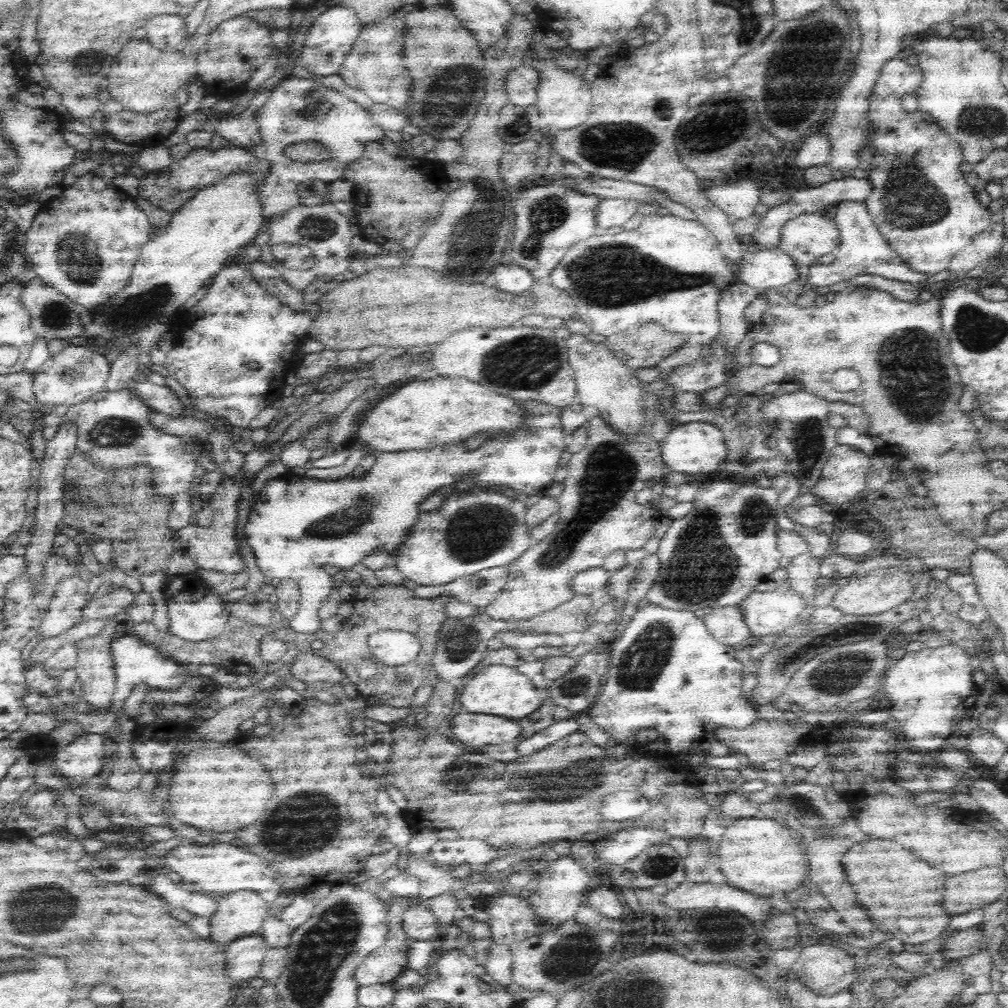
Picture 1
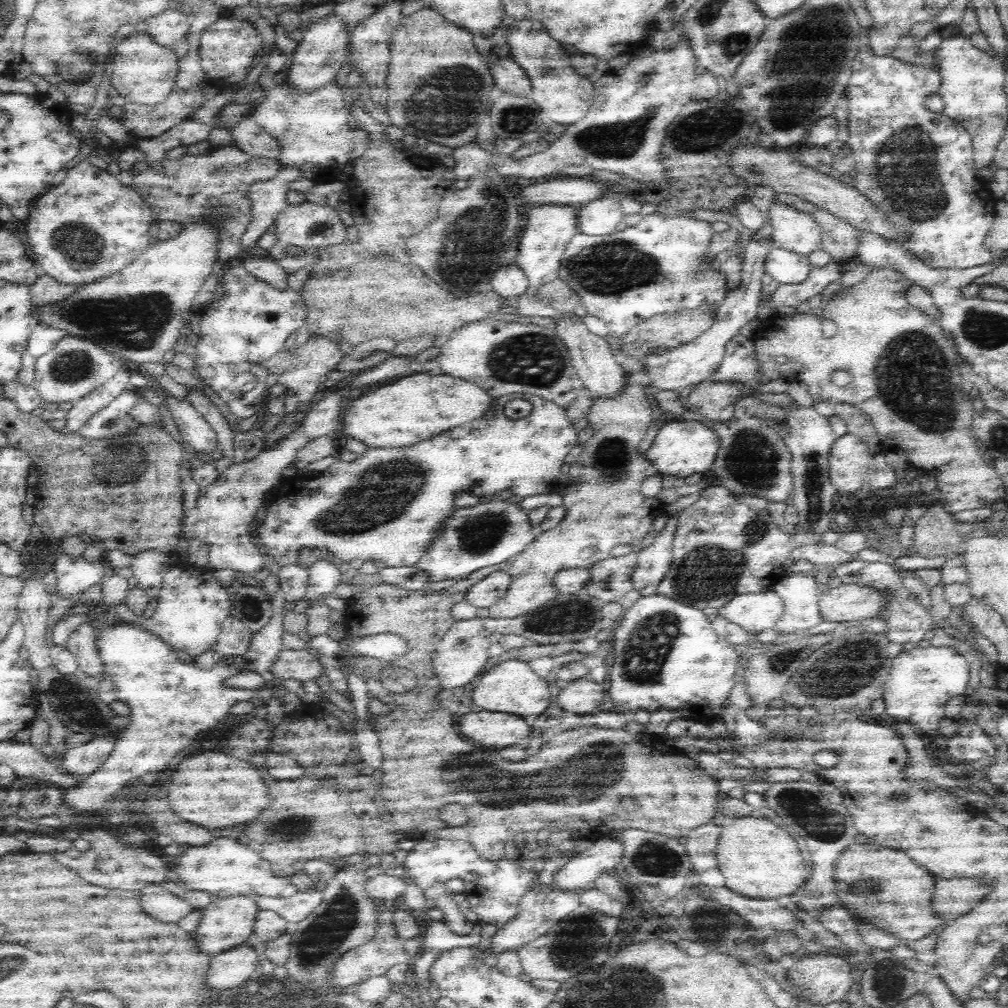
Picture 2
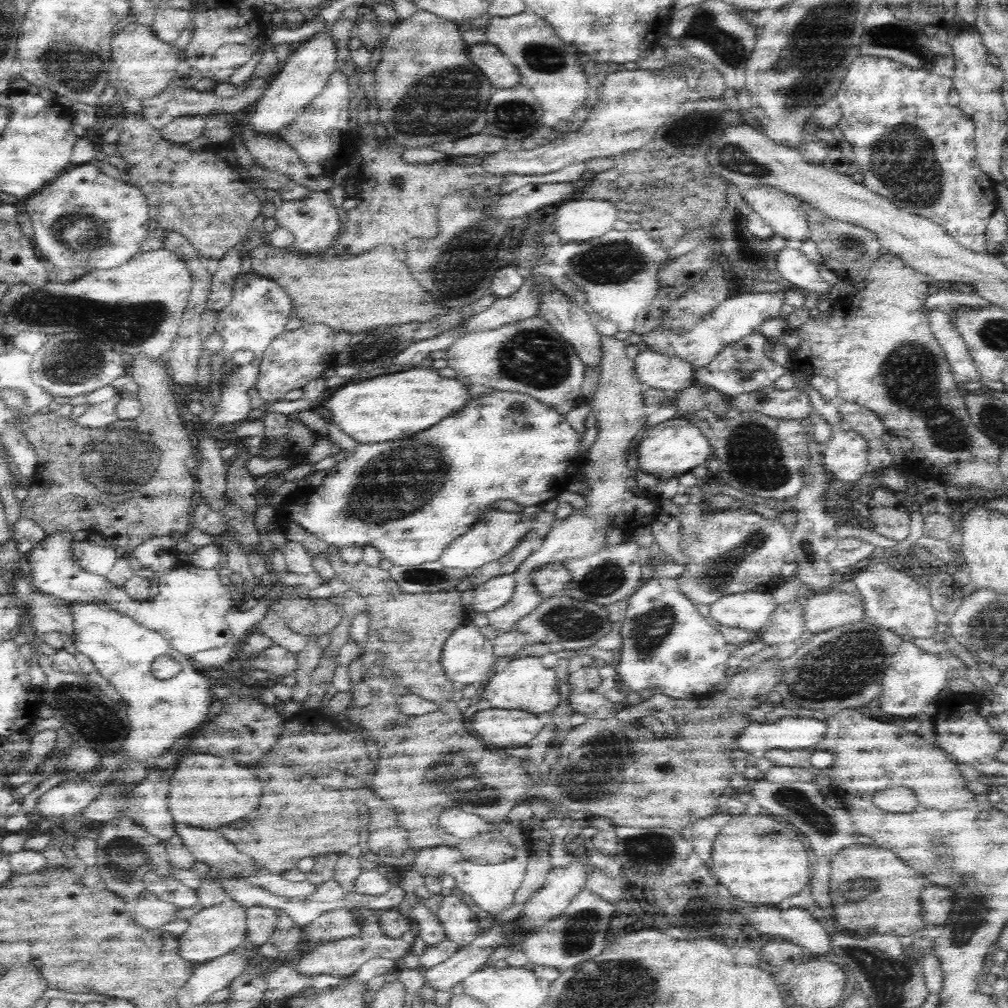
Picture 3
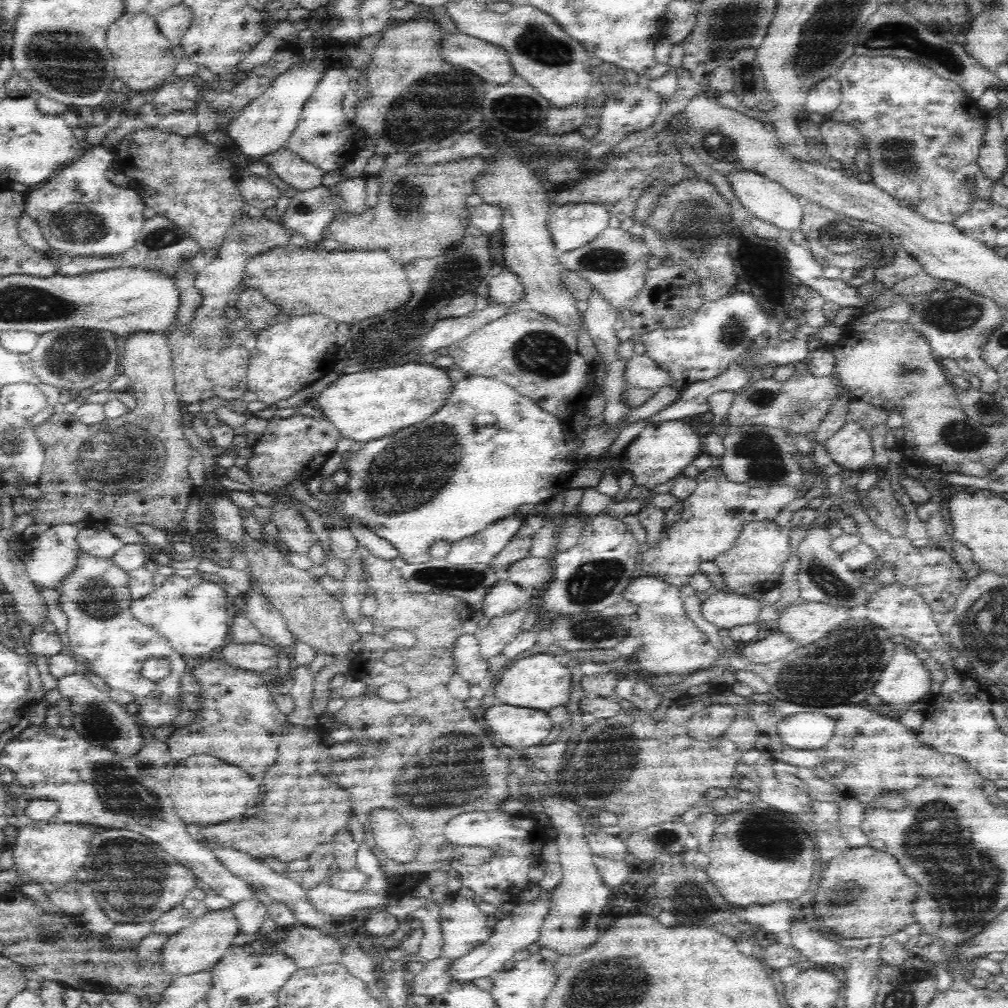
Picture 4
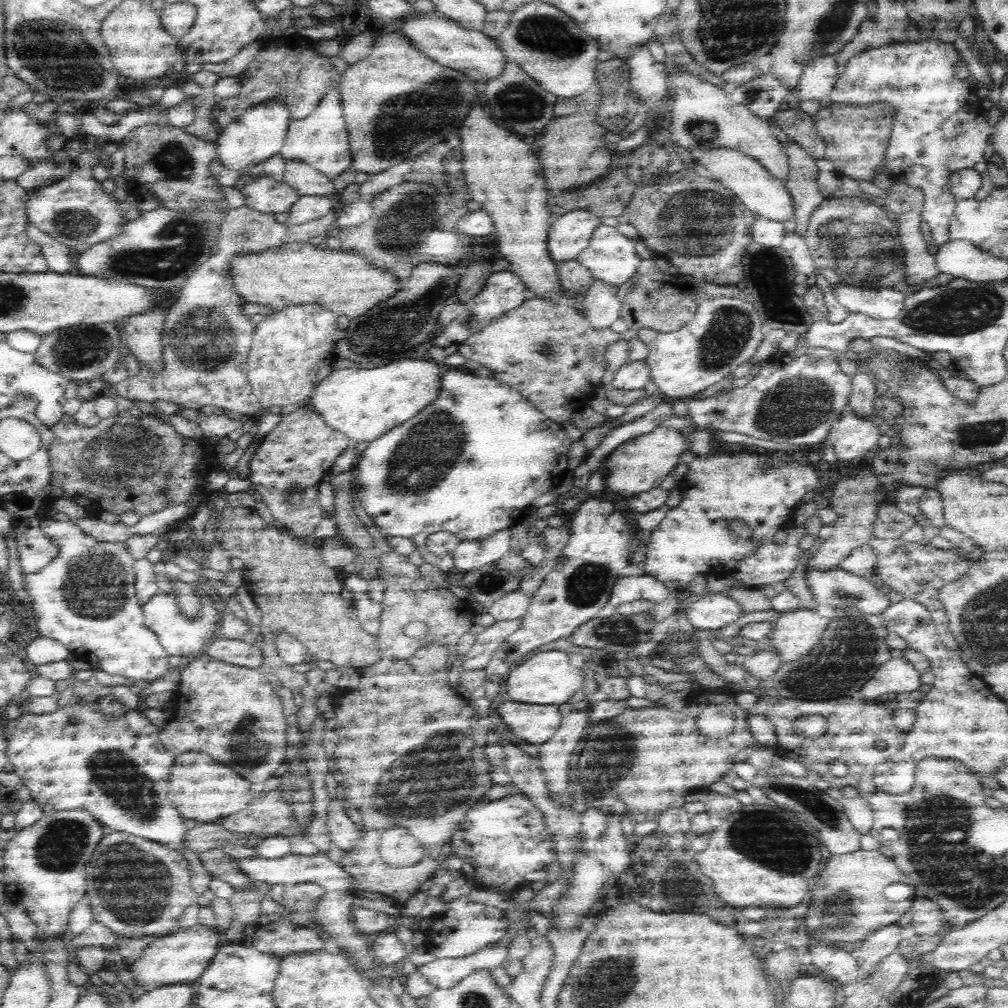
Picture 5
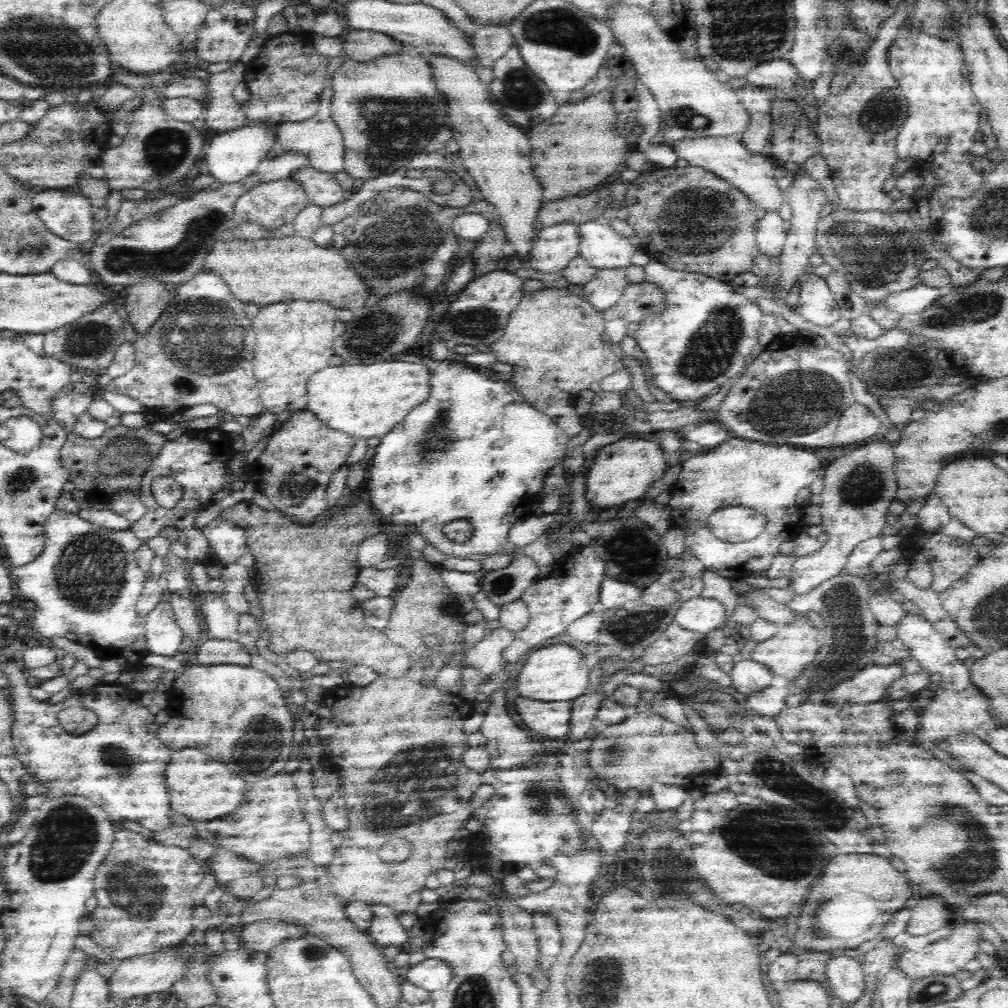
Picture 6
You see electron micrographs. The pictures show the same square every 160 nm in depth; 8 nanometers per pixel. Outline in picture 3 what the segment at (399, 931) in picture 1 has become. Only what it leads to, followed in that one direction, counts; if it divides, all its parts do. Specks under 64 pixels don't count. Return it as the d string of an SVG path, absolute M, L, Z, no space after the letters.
M366 912L364 917L364 929L362 934L354 938L346 938L328 946L322 946L318 950L308 952L304 959L298 962L297 971L307 976L334 976L336 978L352 977L364 963L373 958L386 958L401 964L404 957L410 954L411 946L401 938L390 938L382 931L380 913Z

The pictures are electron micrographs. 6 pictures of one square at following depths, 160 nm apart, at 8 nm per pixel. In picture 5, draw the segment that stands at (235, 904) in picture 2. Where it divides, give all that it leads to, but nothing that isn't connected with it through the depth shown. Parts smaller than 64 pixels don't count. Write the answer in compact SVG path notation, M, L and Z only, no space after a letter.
M198 924L190 929L182 929L159 938L152 946L148 946L140 960L132 966L132 974L142 986L196 984L224 943L224 934L215 925Z

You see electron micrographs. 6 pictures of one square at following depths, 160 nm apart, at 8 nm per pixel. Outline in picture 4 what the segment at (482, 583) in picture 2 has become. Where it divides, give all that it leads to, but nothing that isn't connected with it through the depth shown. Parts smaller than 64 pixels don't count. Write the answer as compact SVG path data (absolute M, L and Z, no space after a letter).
M502 576L482 596L481 609L486 617L502 616L518 610L526 600L531 600L532 596L531 590L522 588Z

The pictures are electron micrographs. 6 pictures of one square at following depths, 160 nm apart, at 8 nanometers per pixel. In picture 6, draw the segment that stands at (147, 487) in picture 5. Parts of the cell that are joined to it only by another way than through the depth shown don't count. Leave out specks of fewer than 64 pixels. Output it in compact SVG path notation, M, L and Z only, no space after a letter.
M120 423L114 428L107 428L99 438L94 439L83 438L70 432L60 450L61 466L64 466L68 473L68 481L91 497L97 490L104 490L112 498L114 494L126 490L140 498L142 477L162 454L168 441L164 434L155 432L148 424L127 431Z

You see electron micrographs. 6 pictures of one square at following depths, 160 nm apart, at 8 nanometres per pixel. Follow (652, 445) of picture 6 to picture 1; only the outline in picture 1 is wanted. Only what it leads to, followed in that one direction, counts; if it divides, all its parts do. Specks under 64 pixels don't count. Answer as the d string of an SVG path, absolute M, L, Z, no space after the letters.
M690 422L678 425L666 436L660 445L662 461L682 474L699 474L717 470L728 458L724 434L716 426L706 422Z

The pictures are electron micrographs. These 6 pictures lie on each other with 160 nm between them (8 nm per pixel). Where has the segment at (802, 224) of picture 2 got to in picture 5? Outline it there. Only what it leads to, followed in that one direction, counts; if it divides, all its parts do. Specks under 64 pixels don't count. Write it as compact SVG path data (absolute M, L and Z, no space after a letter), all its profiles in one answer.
M718 149L705 154L699 162L701 168L713 178L720 181L755 217L762 217L782 223L789 220L795 222L793 198L786 188L785 182L774 178L760 163L740 150Z

